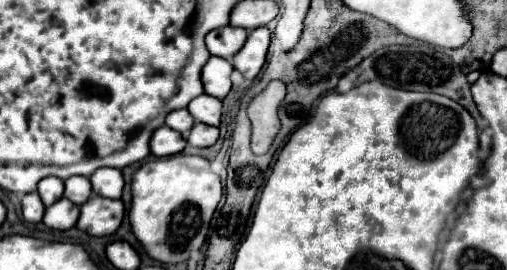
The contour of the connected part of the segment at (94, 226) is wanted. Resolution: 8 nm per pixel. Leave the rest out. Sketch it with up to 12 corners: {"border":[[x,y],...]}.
{"border":[[93,196],[81,206],[77,228],[111,236],[125,216],[121,200]]}

